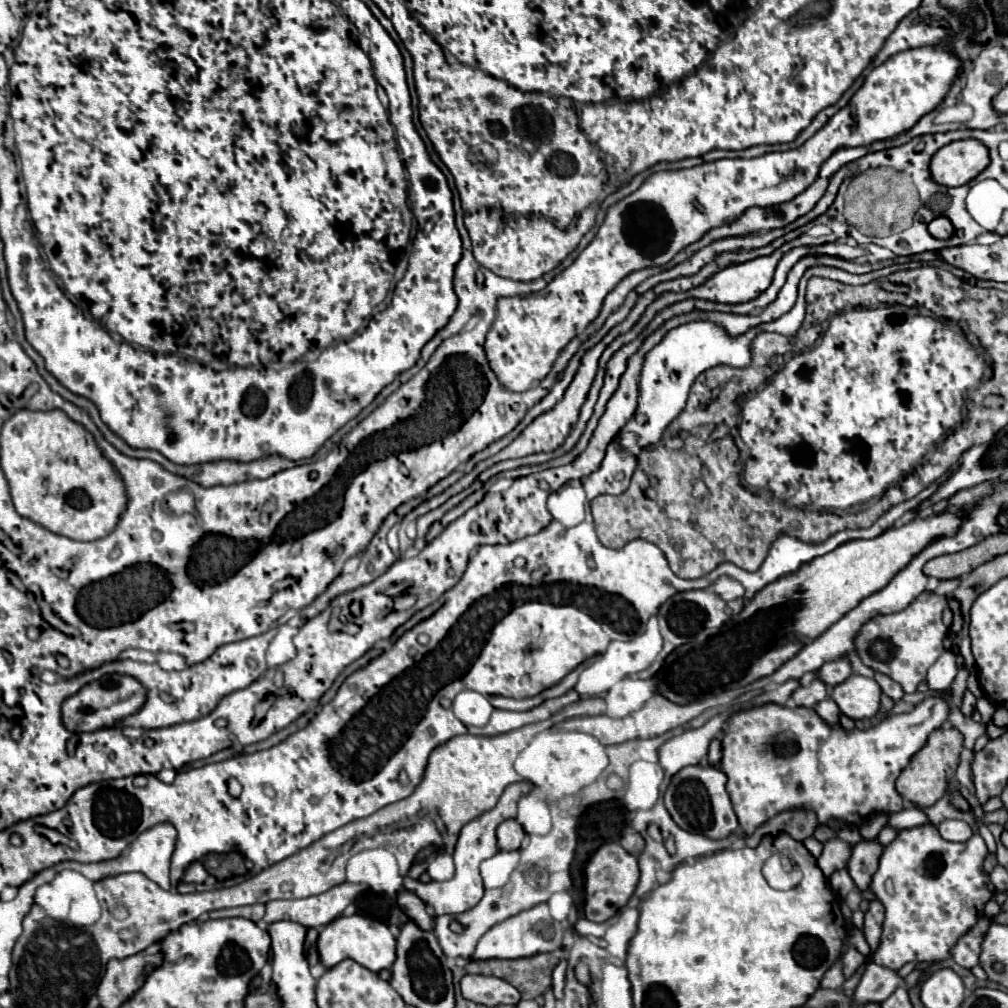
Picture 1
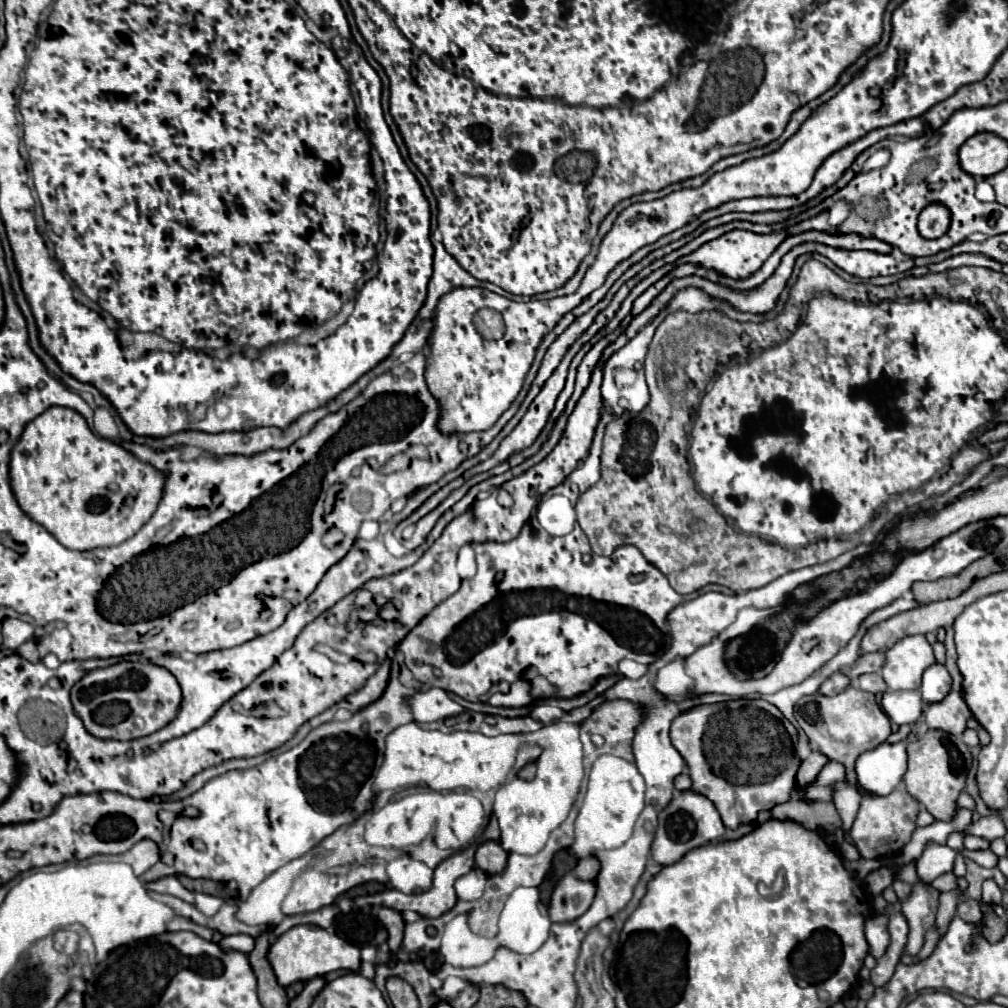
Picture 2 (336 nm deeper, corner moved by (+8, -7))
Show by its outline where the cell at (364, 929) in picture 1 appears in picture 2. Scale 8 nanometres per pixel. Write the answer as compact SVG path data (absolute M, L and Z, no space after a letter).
M296 925L294 929L288 929L286 933L282 933L276 939L276 943L270 947L268 959L282 987L288 987L294 981L308 981L314 977L324 977L338 969L360 971L360 963L362 963L360 949L356 945L340 939L336 933L328 933L326 929L318 925Z

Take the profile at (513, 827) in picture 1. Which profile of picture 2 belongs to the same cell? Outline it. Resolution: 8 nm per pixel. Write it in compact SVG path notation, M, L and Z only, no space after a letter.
M486 841L476 851L476 867L488 875L496 875L506 867L508 853L500 847L498 841Z

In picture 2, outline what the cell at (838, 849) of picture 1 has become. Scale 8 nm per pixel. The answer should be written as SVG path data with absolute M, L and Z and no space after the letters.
M892 791L886 797L864 797L858 817L848 835L852 837L862 857L894 857L900 853L900 849L916 829L918 807L920 805L914 797L900 791Z

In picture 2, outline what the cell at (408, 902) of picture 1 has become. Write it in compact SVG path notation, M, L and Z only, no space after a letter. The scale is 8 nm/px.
M382 907L378 911L378 917L382 921L382 925L388 929L388 947L390 947L390 953L396 955L402 947L402 937L404 937L404 919L402 915L396 911L396 909L388 909L388 907Z

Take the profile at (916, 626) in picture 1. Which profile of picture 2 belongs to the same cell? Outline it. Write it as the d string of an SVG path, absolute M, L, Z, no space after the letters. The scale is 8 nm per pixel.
M910 635L896 641L894 647L884 651L886 663L880 669L888 689L920 689L920 679L926 667L934 663L934 653L924 635Z

